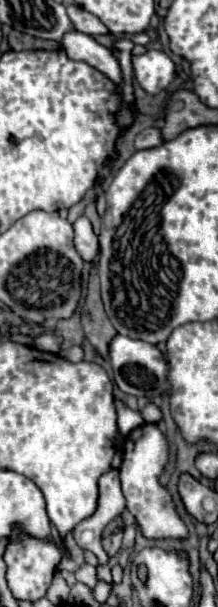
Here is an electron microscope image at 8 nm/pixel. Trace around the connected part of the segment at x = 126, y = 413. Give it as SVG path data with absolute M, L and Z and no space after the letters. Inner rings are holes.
M114 399L114 405L116 405L116 413L118 413L118 429L120 433L126 437L132 429L140 427L144 423L142 415L138 411L132 411L128 409L120 399Z

